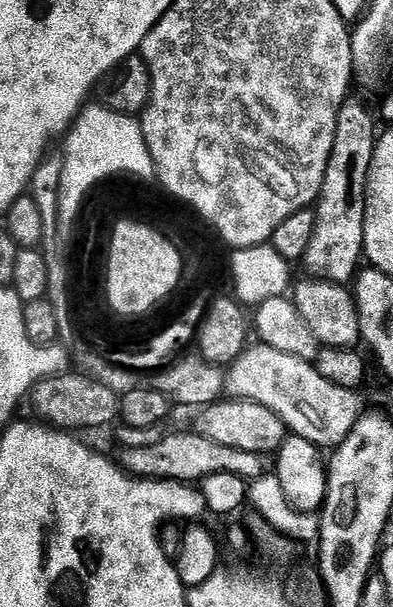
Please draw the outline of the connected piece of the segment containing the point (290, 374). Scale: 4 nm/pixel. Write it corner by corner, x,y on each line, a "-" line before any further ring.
261,344
247,345
246,351
226,370
226,388
235,398
264,404
286,425
295,438
308,440
319,448
333,448
341,444
364,413
361,393
358,390
340,388
332,380
324,380
316,372
313,362
305,362
300,356
288,356
288,352
276,352

